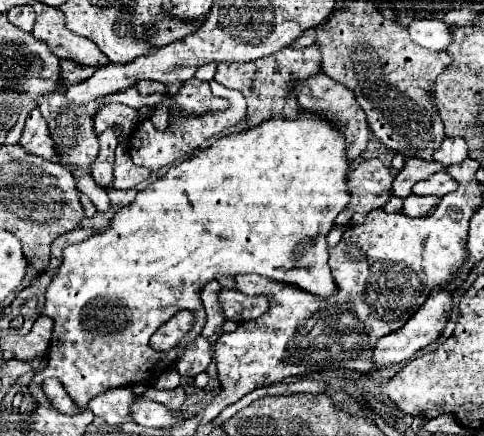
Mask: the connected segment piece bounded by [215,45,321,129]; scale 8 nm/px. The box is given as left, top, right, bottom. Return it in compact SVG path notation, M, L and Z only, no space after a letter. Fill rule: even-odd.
M315 45L303 47L303 49L285 47L283 51L277 51L275 55L267 55L251 63L219 63L215 81L229 89L237 89L245 95L247 99L245 121L247 121L247 127L253 129L271 117L295 119L301 113L299 101L295 99L295 91L291 91L291 83L299 79L311 79L311 75L317 75L321 71L319 59L321 59L319 47Z

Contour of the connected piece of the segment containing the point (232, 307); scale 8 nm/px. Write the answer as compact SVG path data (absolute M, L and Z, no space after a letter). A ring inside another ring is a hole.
M223 289L219 299L221 299L221 307L225 311L225 317L231 321L257 319L257 317L265 315L267 307L271 305L267 295L249 297L249 295L243 295L241 291L229 291L229 289Z

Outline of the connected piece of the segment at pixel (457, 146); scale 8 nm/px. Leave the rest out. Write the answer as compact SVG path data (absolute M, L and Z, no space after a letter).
M445 139L441 147L433 153L433 161L443 163L443 167L459 165L467 159L467 145L463 139Z

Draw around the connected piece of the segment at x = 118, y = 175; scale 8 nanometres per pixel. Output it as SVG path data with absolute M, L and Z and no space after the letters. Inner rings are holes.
M117 147L117 153L115 153L115 181L113 181L113 187L115 189L131 189L135 187L137 183L141 183L143 179L149 177L149 169L141 169L141 167L135 167L135 163L131 163L131 157L127 155L125 147Z

